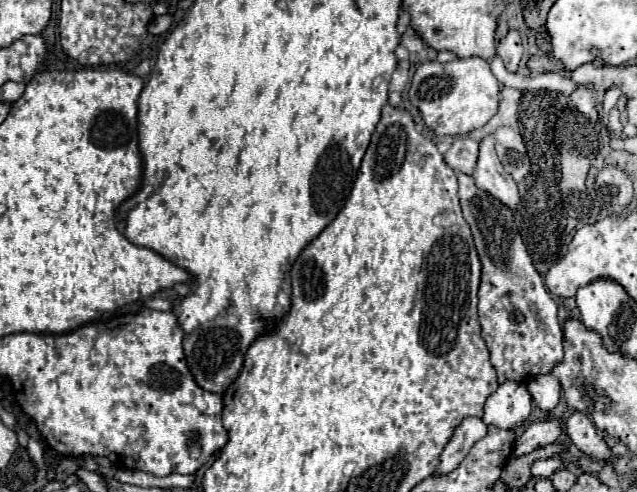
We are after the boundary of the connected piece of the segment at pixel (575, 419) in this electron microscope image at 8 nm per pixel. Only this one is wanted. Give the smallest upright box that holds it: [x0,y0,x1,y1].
[565,411,611,461]

